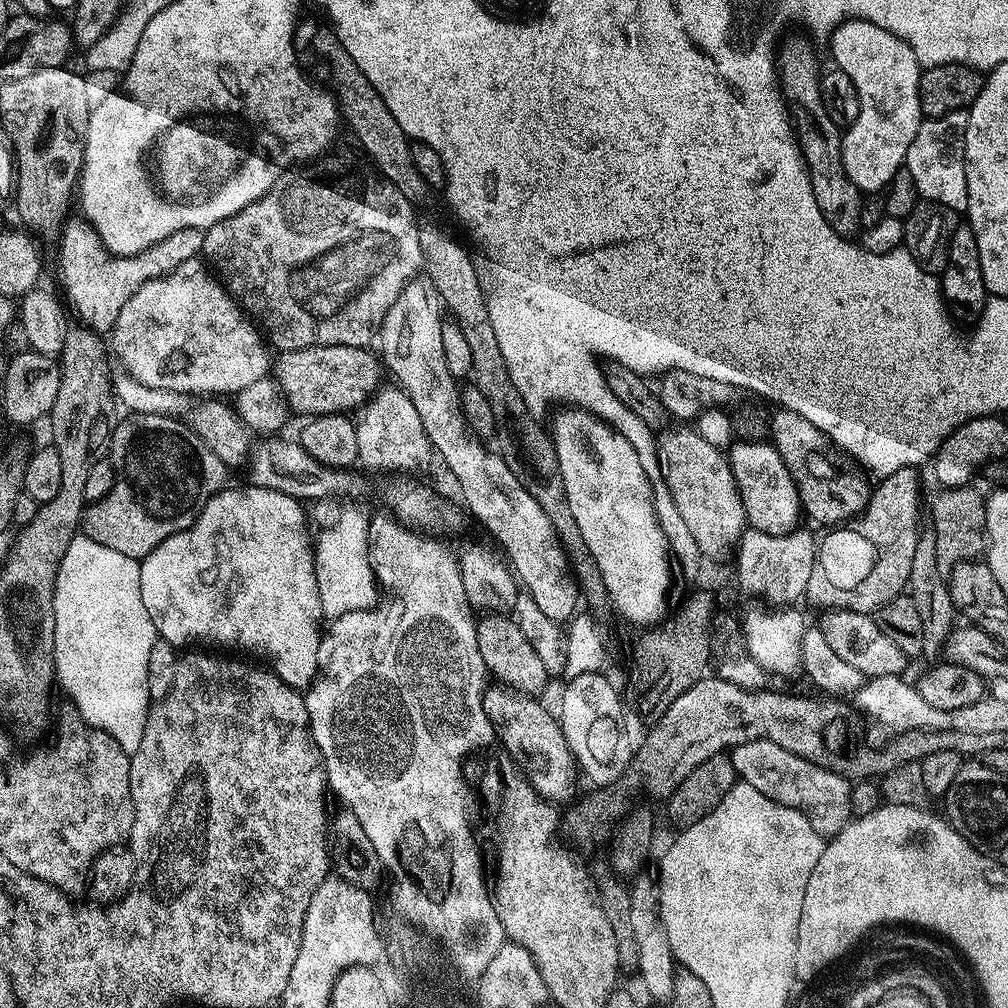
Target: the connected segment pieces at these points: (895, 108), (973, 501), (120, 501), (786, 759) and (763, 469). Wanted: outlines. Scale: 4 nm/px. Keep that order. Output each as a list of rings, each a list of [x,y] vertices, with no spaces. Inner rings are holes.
[[[846,20],[833,28],[832,56],[835,67],[850,74],[854,82],[854,90],[858,90],[858,118],[842,132],[842,162],[850,182],[860,188],[861,193],[883,193],[898,169],[904,167],[904,159],[910,150],[910,142],[914,142],[914,134],[918,134],[922,123],[920,111],[920,73],[922,71],[914,50],[902,38],[890,34],[890,30],[882,30],[869,20]]]
[[[976,486],[940,488],[932,500],[932,532],[936,571],[948,578],[954,569],[983,557],[988,542],[986,530],[986,496]]]
[[[137,412],[125,415],[125,417],[124,421],[121,419],[112,429],[110,459],[116,471],[116,481],[110,490],[110,494],[106,494],[106,498],[87,505],[82,521],[82,532],[83,535],[89,536],[94,542],[102,542],[102,546],[110,546],[110,550],[118,550],[118,554],[126,554],[126,558],[141,561],[146,554],[150,554],[150,550],[154,550],[154,546],[166,542],[166,538],[170,538],[170,534],[178,534],[189,528],[198,519],[200,511],[210,502],[212,496],[225,487],[226,481],[224,479],[230,475],[230,472],[225,464],[220,461],[218,454],[214,454],[214,450],[210,450],[210,446],[206,446],[206,442],[202,442],[200,435],[183,419],[175,416],[159,416],[158,414],[138,414]]]
[[[766,739],[742,743],[730,752],[730,763],[741,783],[754,787],[766,798],[796,809],[808,819],[820,836],[831,838],[844,829],[852,818],[849,794],[851,783],[816,763],[791,754]]]
[[[740,440],[727,449],[726,455],[734,474],[734,482],[738,486],[738,494],[742,498],[747,527],[757,528],[766,534],[793,531],[802,518],[798,490],[794,486],[794,478],[790,478],[790,470],[786,470],[786,462],[782,462],[772,443]]]

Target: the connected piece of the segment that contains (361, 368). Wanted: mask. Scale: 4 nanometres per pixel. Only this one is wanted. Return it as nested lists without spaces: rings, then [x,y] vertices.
[[[310,346],[293,352],[280,352],[278,358],[280,361],[274,364],[274,379],[288,397],[291,407],[295,411],[297,408],[304,418],[348,414],[351,408],[363,409],[381,387],[382,360],[368,348]]]

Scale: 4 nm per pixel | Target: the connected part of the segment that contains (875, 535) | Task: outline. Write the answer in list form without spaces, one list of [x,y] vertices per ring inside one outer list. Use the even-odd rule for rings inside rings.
[[[905,466],[894,474],[883,477],[871,489],[868,504],[855,521],[856,532],[864,536],[872,547],[872,561],[868,568],[847,568],[840,564],[836,553],[836,540],[820,536],[816,549],[814,570],[810,570],[807,599],[812,599],[823,609],[845,608],[855,612],[875,614],[886,602],[905,591],[910,578],[910,565],[914,563],[914,550],[922,539],[920,532],[920,476],[915,467]]]

